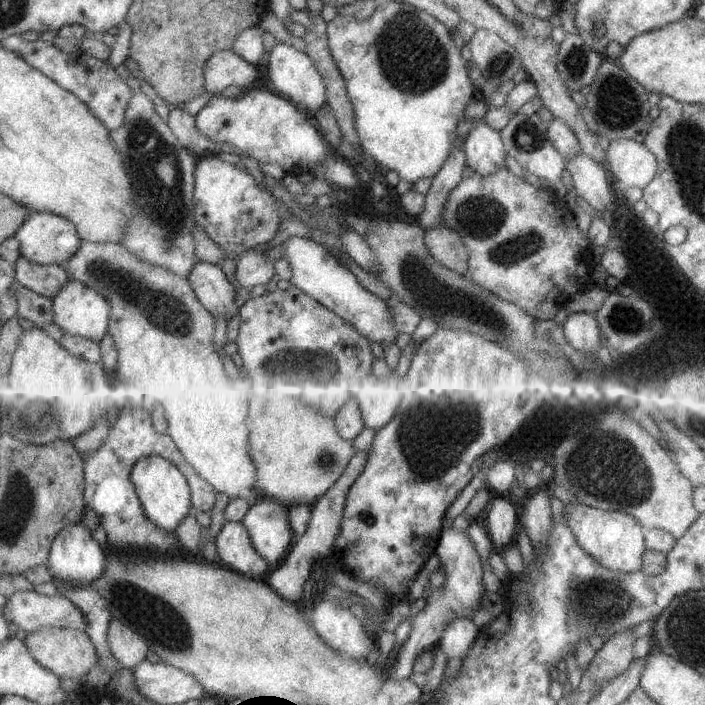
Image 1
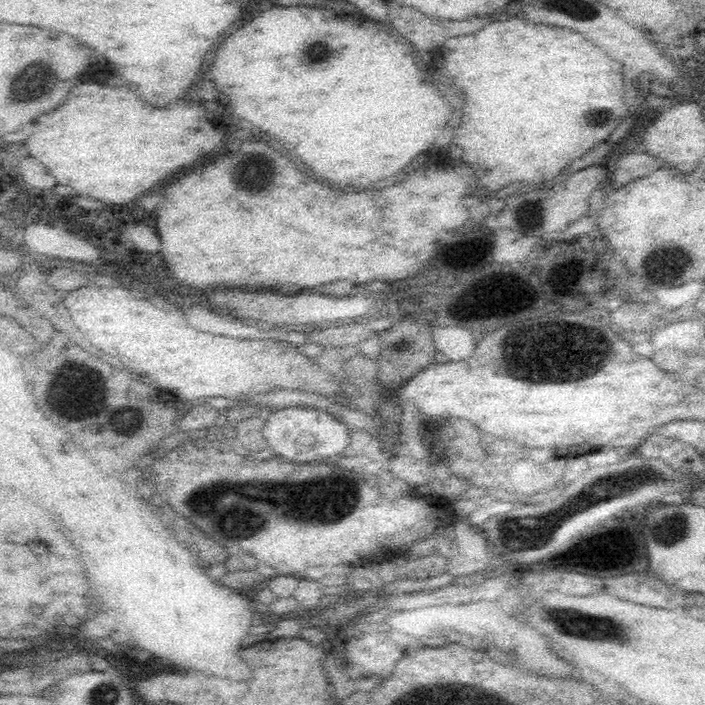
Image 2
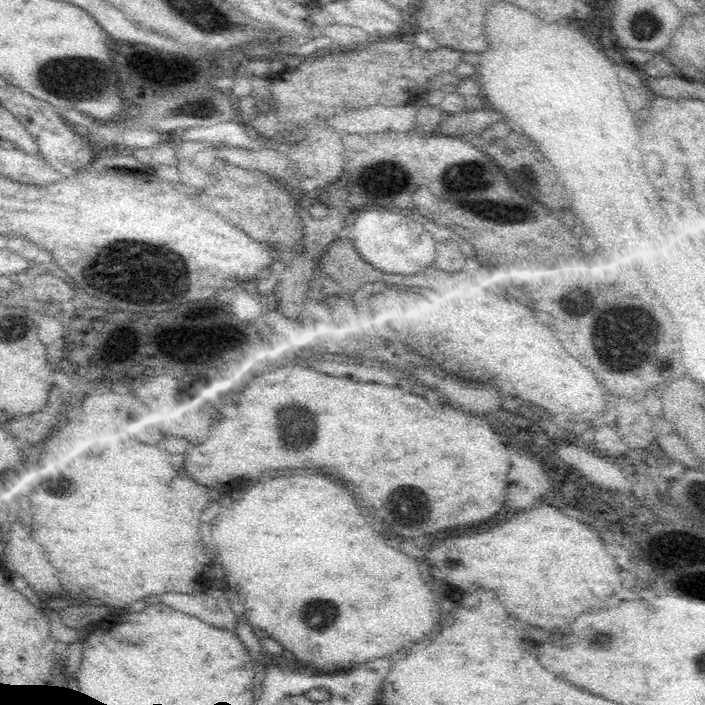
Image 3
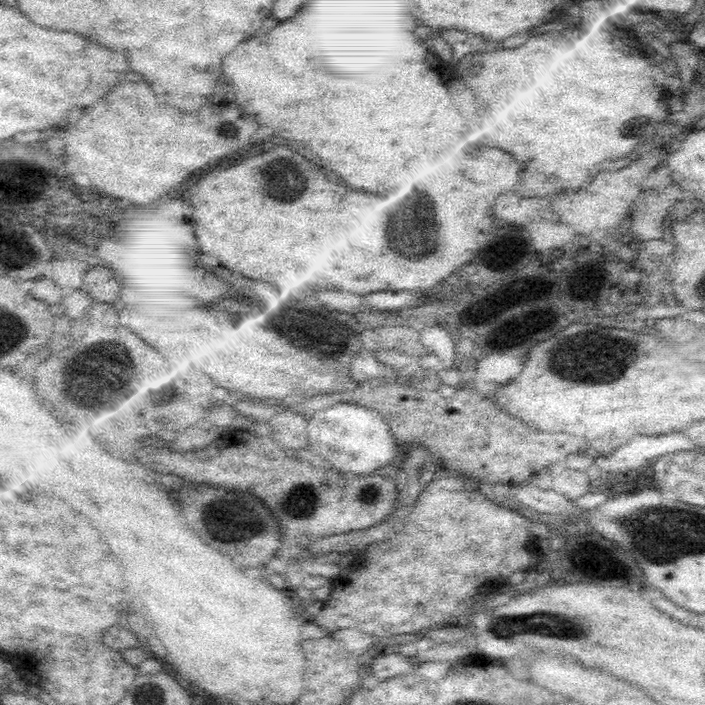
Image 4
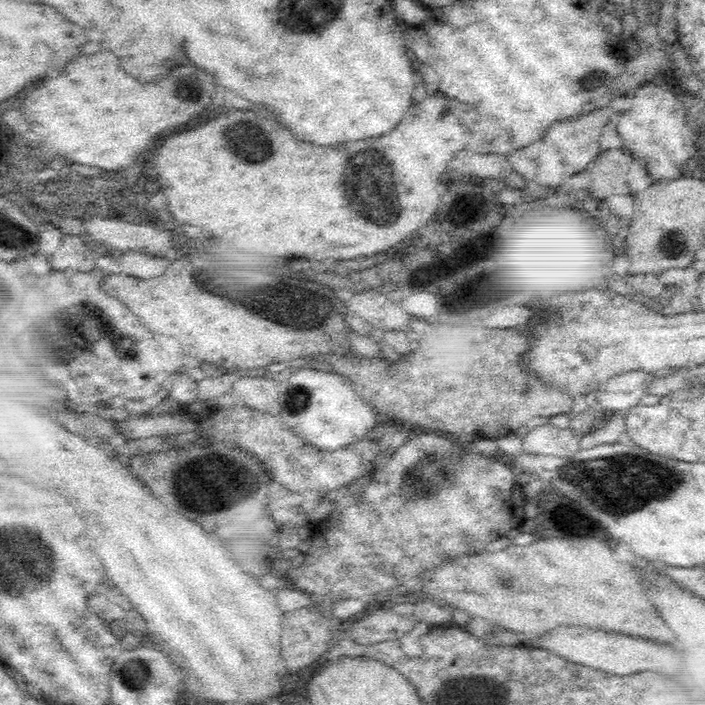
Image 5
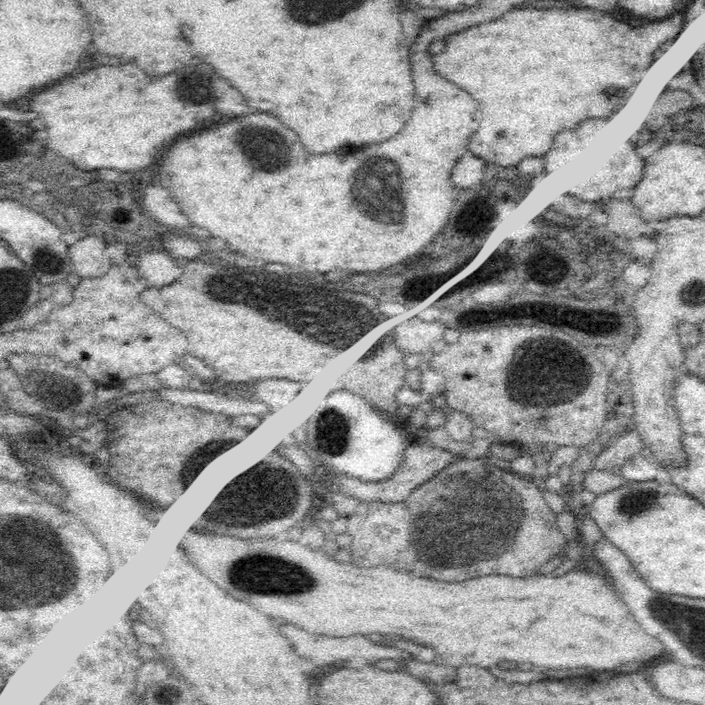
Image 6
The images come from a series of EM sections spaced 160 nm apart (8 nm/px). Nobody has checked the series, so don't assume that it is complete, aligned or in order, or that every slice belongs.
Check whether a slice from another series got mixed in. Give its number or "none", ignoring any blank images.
1

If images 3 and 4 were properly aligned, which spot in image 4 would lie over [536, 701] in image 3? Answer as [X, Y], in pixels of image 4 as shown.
[120, 14]

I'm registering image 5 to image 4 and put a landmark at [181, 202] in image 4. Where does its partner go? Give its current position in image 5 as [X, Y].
[146, 170]

